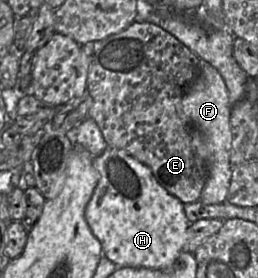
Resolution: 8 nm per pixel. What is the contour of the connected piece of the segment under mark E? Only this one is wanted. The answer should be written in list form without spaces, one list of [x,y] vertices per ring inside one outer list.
[[[134,21],[123,31],[109,36],[104,40],[89,42],[82,46],[88,62],[87,91],[93,99],[93,104],[88,112],[98,125],[108,147],[125,151],[150,168],[157,182],[171,195],[178,198],[183,204],[200,200],[202,190],[207,180],[205,161],[200,158],[194,149],[194,136],[198,134],[184,119],[181,111],[181,101],[187,88],[197,79],[201,70],[202,60],[189,48],[182,44],[173,35],[161,27],[150,22]]]

